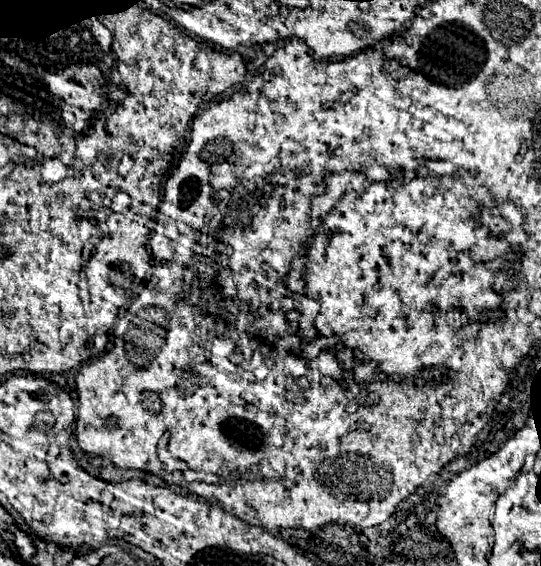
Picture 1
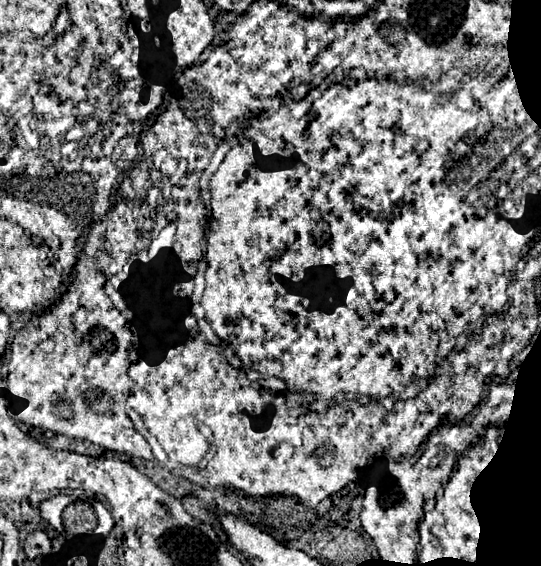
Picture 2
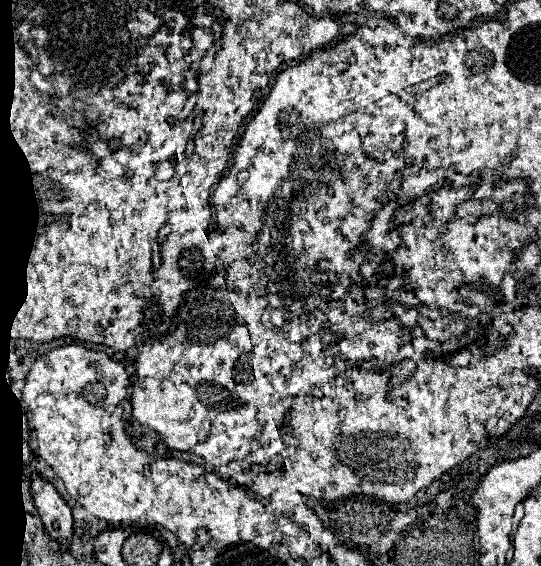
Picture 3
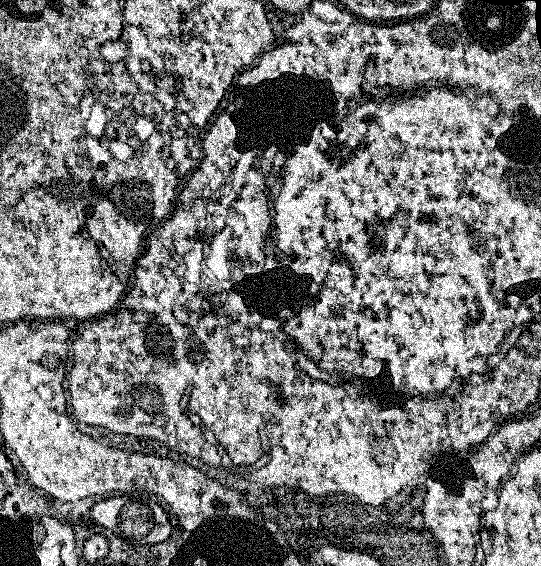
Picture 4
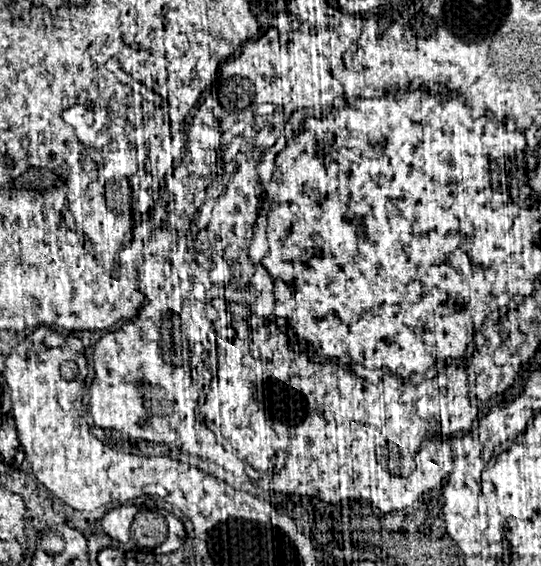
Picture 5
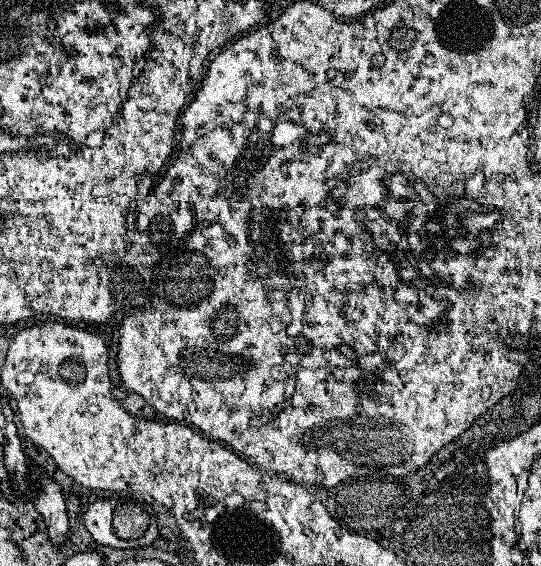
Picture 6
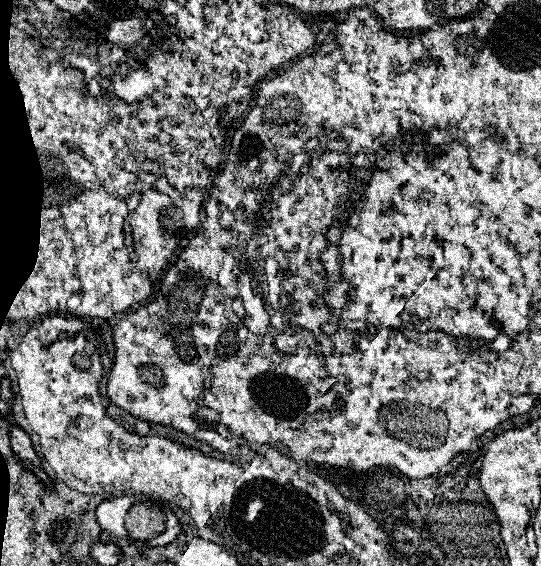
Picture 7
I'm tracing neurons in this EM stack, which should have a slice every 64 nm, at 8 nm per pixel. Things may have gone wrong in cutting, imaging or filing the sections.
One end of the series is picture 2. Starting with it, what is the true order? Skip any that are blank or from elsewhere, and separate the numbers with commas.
2, 4, 5, 7, 1, 3, 6

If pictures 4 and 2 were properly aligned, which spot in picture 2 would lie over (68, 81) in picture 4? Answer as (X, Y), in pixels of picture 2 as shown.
(10, 78)

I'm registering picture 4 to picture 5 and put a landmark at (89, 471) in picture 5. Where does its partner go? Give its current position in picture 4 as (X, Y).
(72, 461)

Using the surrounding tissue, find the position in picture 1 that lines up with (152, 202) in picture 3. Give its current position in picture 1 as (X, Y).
(74, 225)

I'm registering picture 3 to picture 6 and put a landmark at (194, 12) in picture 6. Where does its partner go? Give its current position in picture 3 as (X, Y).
(269, 20)

